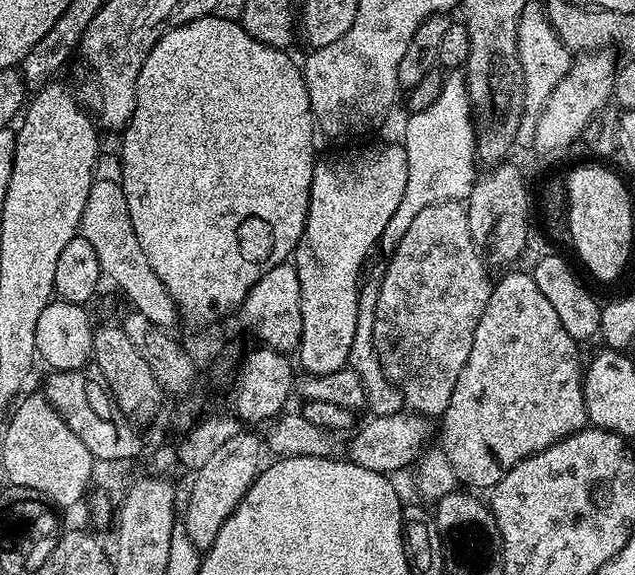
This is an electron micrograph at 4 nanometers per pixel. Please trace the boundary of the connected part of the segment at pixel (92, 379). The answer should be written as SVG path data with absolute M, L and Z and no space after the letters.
M80 368L71 372L51 371L49 375L44 389L47 402L68 422L72 434L88 446L95 460L121 462L132 459L141 450L142 440L134 433L135 425L118 411L101 376Z

